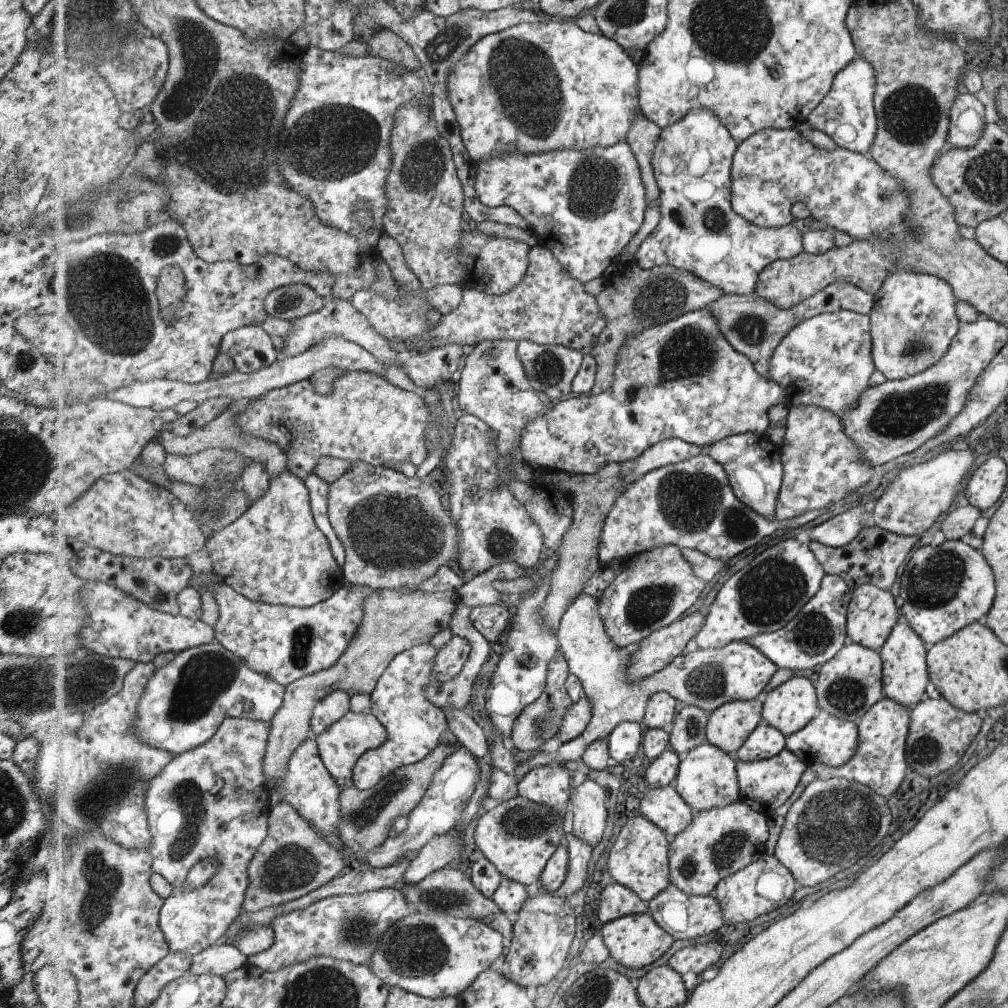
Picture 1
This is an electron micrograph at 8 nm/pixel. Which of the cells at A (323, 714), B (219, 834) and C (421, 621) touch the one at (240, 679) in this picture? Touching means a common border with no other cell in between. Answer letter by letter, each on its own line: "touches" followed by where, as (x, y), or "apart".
A: apart
B: touches (218, 729)
C: touches (281, 704)

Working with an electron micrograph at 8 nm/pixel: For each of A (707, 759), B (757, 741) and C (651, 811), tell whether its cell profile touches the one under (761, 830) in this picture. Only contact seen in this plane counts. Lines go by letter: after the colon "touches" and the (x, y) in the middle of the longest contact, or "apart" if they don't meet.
A: touches (718, 807)
B: apart
C: touches (686, 828)

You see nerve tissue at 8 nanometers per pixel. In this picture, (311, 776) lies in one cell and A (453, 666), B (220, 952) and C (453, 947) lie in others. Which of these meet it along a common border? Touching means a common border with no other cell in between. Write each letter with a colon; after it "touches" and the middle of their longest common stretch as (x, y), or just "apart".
A: apart
B: apart
C: apart

